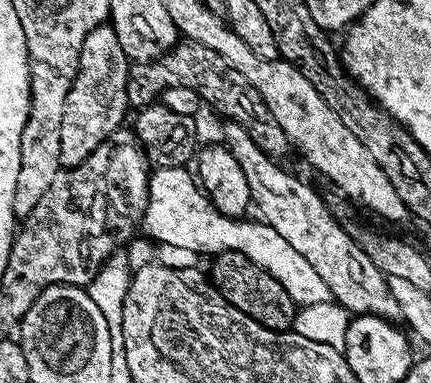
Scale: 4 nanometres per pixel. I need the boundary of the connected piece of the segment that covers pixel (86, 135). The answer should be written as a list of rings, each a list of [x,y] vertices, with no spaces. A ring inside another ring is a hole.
[[[106,23],[95,27],[95,31],[91,31],[87,35],[87,39],[83,39],[83,51],[77,68],[77,78],[71,83],[69,92],[72,100],[68,102],[59,139],[62,166],[68,167],[83,163],[87,159],[87,155],[96,151],[99,143],[107,140],[115,122],[109,117],[101,117],[98,121],[93,117],[81,117],[81,112],[85,109],[85,105],[81,101],[97,101],[100,97],[106,97],[109,101],[115,100],[116,97],[124,98],[130,68],[130,59],[123,51],[123,47],[119,43],[119,35],[115,35],[112,24]]]

